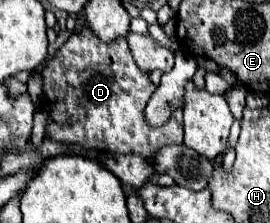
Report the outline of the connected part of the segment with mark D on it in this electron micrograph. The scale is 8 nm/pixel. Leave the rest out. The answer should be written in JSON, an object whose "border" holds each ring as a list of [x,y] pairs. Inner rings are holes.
{"border":[[[84,27],[82,31],[72,33],[42,71],[44,99],[40,107],[48,111],[46,135],[54,141],[78,143],[88,149],[136,153],[150,159],[154,151],[164,145],[182,143],[182,111],[176,111],[172,121],[162,127],[152,128],[144,123],[142,111],[154,89],[148,75],[136,67],[126,39],[102,43]]]}

